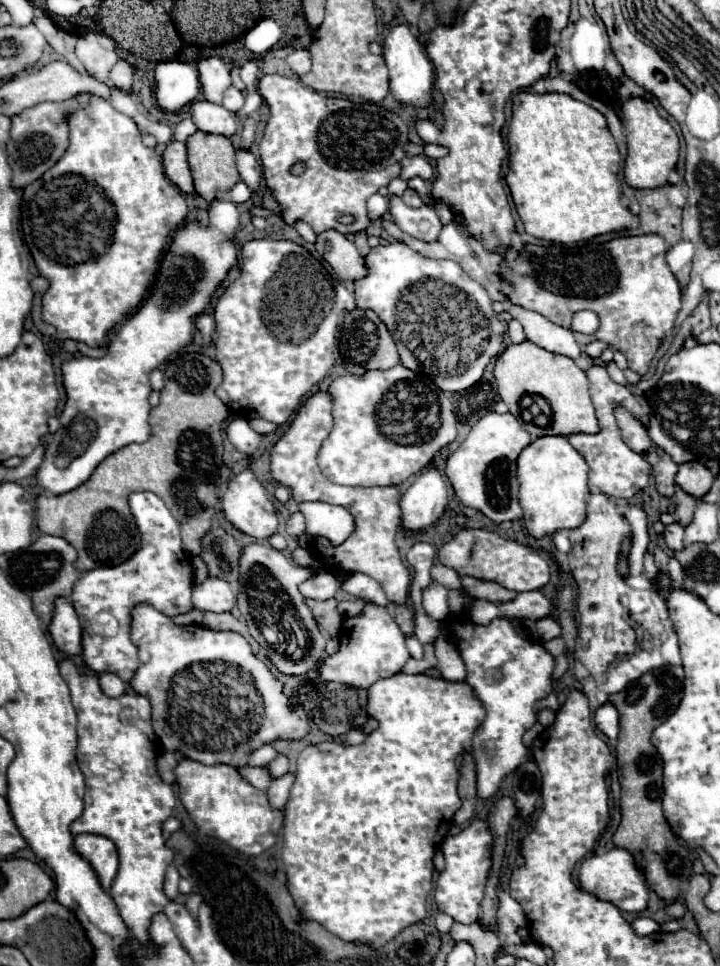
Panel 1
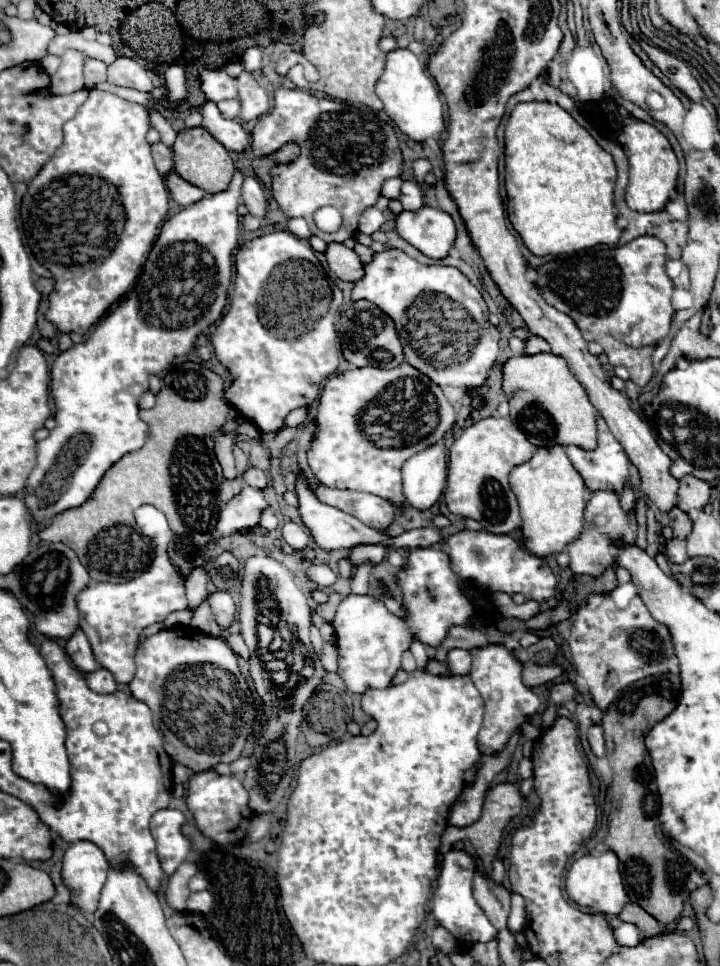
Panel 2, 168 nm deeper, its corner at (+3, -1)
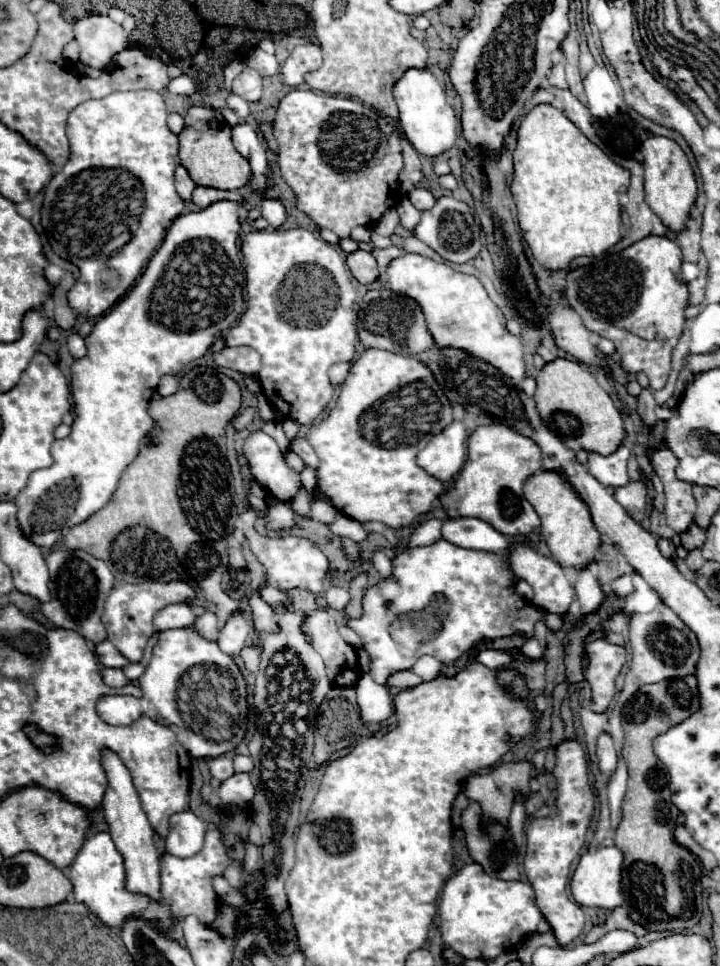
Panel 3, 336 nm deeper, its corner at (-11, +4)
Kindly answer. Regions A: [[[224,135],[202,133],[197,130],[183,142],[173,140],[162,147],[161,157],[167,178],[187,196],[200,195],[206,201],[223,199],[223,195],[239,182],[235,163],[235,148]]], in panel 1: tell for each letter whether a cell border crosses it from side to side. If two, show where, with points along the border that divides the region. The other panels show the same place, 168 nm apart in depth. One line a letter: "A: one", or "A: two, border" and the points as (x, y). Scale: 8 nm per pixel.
A: two, border (185, 142), (186, 160), (195, 194)

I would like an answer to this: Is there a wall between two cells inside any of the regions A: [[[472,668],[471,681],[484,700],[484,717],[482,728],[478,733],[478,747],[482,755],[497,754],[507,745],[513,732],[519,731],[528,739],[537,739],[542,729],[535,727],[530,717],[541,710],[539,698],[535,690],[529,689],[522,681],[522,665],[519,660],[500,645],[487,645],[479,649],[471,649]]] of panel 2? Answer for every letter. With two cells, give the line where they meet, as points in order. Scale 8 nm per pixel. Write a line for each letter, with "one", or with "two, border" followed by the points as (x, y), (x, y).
A: one

